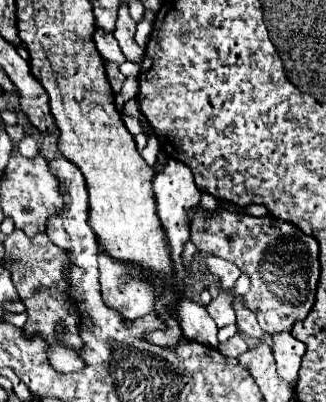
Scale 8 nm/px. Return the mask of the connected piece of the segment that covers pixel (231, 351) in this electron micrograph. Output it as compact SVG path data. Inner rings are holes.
M237 333L237 335L233 335L231 339L227 339L225 343L219 343L217 349L221 349L221 353L225 353L227 357L239 357L241 353L247 351L247 343L245 343L243 337Z

